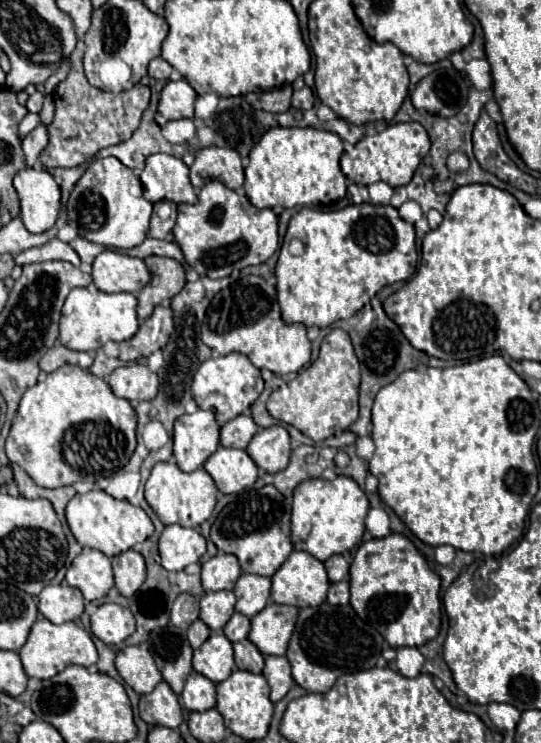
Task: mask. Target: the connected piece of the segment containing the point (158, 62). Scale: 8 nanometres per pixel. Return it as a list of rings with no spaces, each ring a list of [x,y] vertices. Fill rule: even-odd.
[[[153,58],[149,62],[149,76],[155,80],[169,80],[173,74],[173,66],[163,58]]]

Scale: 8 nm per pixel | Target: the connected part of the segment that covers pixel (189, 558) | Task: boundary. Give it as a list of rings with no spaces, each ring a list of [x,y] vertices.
[[[179,524],[165,526],[159,538],[161,566],[169,572],[177,572],[193,562],[199,562],[205,552],[205,538],[195,528],[183,528]]]

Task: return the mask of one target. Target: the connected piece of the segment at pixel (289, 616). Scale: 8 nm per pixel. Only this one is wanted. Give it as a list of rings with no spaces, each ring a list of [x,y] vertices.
[[[267,604],[257,616],[251,618],[249,640],[259,648],[263,656],[277,654],[283,656],[287,652],[287,642],[293,634],[297,622],[295,606],[279,606]]]

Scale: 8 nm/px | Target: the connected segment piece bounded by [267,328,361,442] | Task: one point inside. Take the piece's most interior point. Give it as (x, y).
(322, 400)

